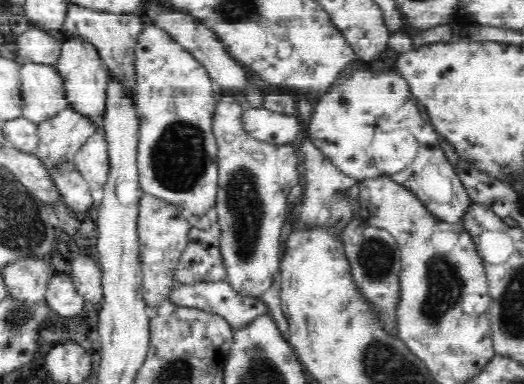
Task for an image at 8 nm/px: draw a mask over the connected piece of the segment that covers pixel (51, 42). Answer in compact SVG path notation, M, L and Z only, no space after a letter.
M33 27L18 37L18 54L22 61L55 66L61 55L62 45L57 38Z

